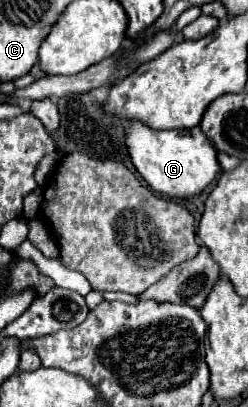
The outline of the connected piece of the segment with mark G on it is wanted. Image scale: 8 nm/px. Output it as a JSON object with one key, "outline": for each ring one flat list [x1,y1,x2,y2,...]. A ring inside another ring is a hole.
{"outline":[[131,123,127,129,127,147,139,175,153,191,165,197,195,197,213,185,221,173,217,149,205,139,199,127,191,131,153,131,143,123]]}

